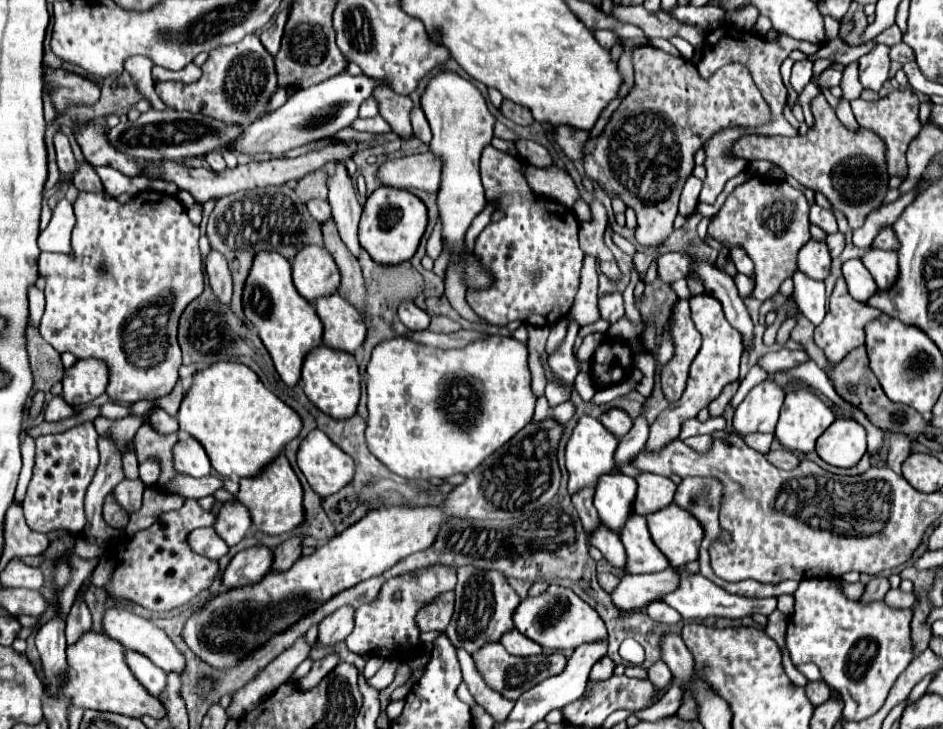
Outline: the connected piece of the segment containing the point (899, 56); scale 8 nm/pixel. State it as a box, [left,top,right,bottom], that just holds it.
[889,42,915,64]

